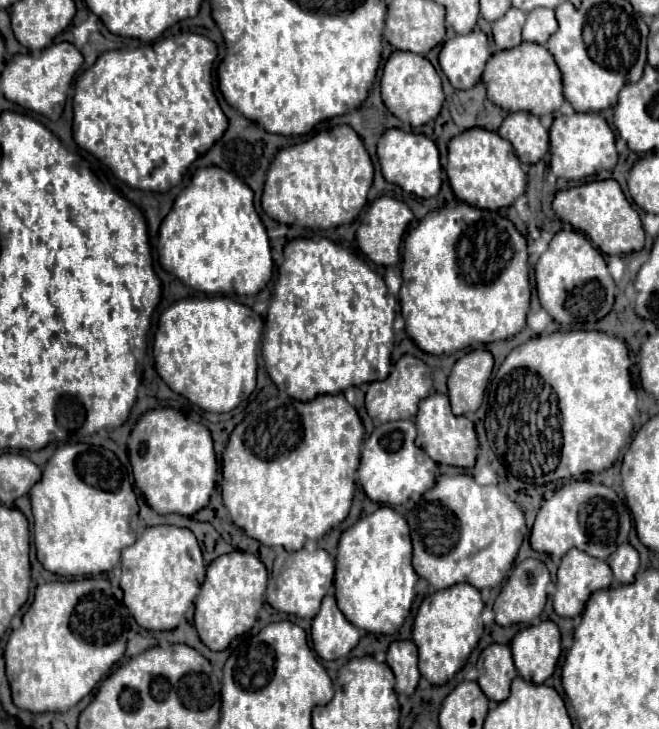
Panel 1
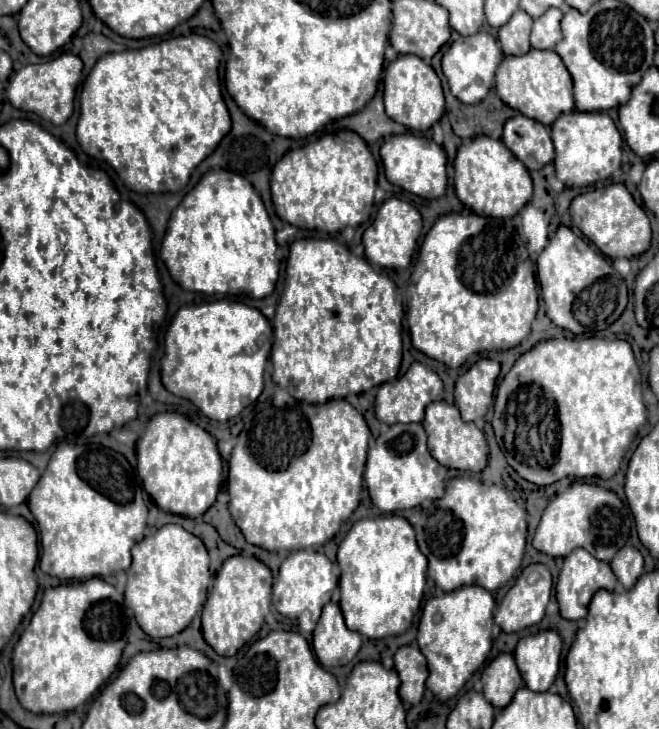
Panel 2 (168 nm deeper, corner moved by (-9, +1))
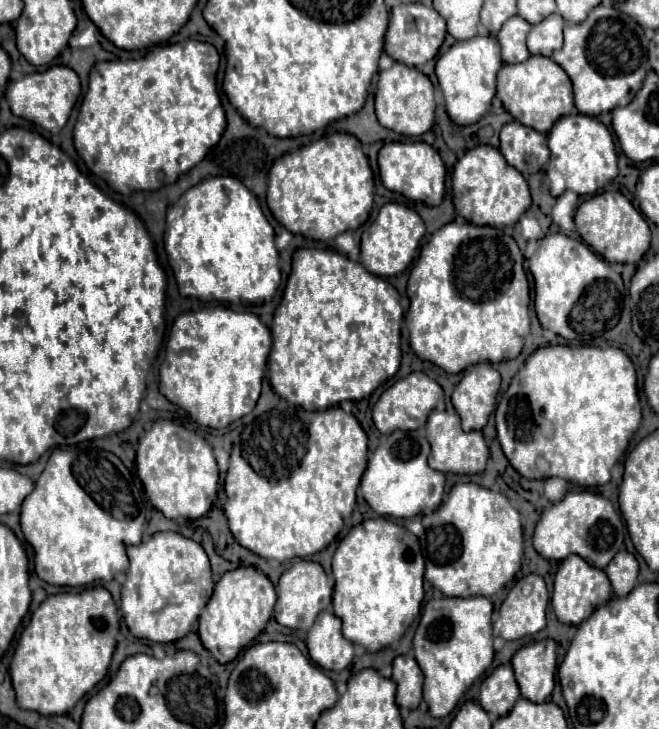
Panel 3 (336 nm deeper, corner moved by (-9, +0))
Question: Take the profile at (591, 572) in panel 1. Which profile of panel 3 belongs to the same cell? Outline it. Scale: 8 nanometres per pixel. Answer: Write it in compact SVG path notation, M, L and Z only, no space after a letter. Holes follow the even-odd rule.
M570 555L568 559L564 559L558 567L558 573L554 577L554 591L552 591L552 609L558 617L558 621L562 623L572 623L578 625L584 619L588 619L588 615L592 615L592 611L600 605L604 605L610 599L612 587L608 577L604 575L602 569L592 567L590 563L586 563L582 557L578 555Z

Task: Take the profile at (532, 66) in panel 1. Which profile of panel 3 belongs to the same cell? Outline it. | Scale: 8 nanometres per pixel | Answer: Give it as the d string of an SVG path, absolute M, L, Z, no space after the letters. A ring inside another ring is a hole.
M532 55L524 63L516 65L502 65L498 71L498 99L518 123L524 123L540 133L548 133L556 119L574 111L572 83L566 71L542 55Z

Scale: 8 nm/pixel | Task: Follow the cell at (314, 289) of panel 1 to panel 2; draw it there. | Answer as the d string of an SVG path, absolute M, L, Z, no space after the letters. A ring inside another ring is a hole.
M296 240L286 262L286 288L272 320L272 378L296 400L310 404L390 382L402 360L402 316L396 284L366 258L354 256L336 240Z

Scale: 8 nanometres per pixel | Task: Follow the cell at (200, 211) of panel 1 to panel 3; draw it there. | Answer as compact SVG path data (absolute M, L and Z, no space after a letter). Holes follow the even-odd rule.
M210 177L188 189L168 211L164 247L170 267L178 281L180 295L198 297L202 301L226 303L264 303L270 301L280 285L278 251L274 247L274 229L264 217L256 197L244 187L242 181L232 177Z

